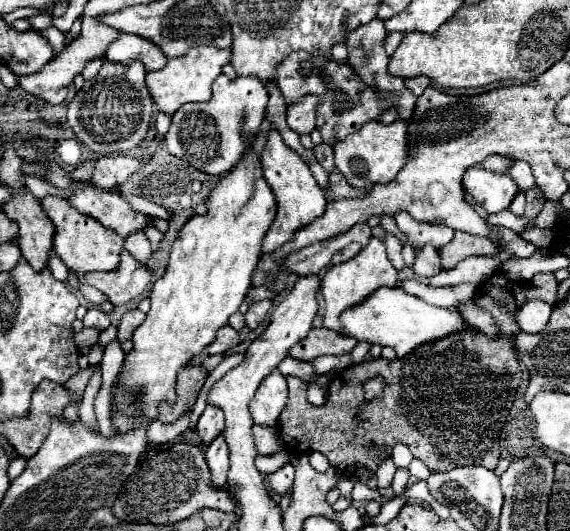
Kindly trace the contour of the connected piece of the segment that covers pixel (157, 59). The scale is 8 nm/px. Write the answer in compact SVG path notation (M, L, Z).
M121 34L109 44L105 52L105 60L117 62L117 64L131 64L139 60L143 62L147 72L161 70L167 64L167 58L163 58L163 54L159 54L159 50L151 46L151 42L139 36L129 36L129 34Z

